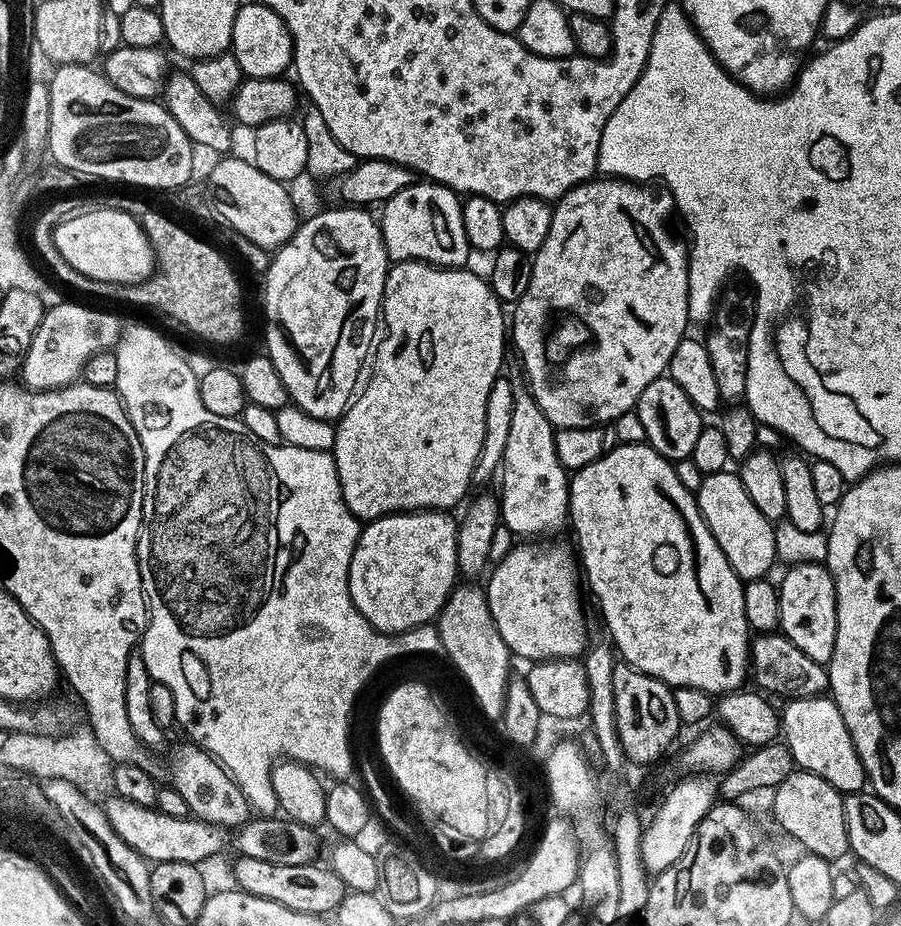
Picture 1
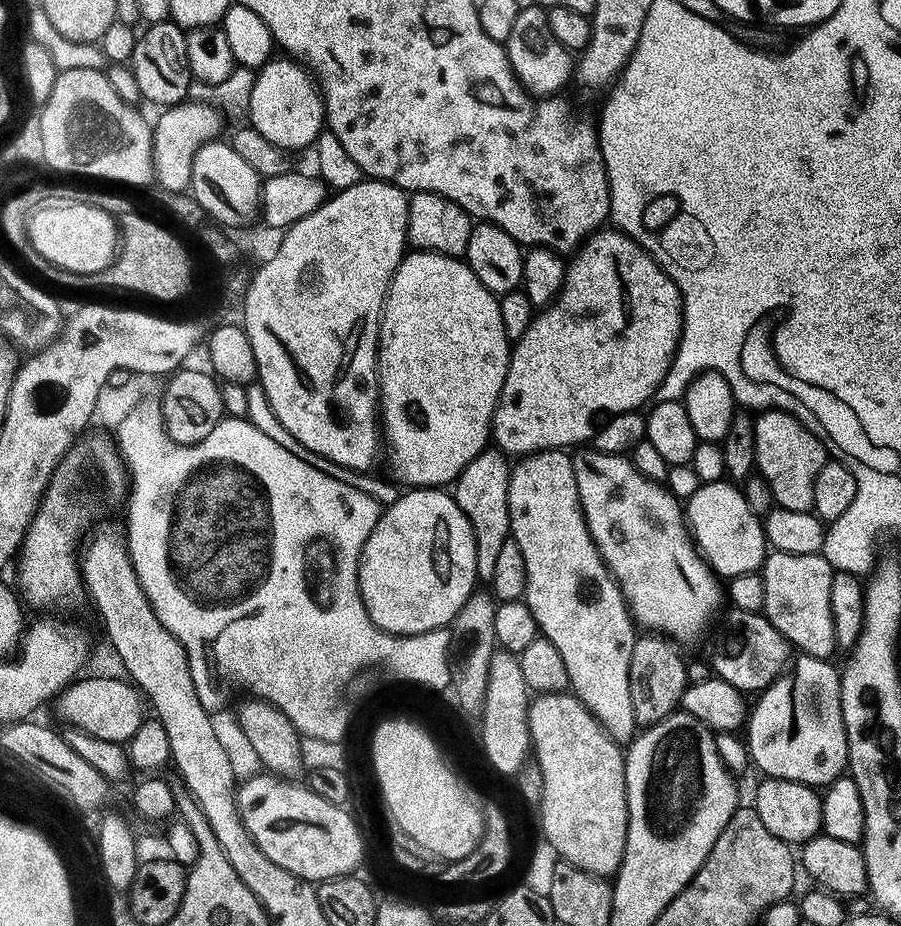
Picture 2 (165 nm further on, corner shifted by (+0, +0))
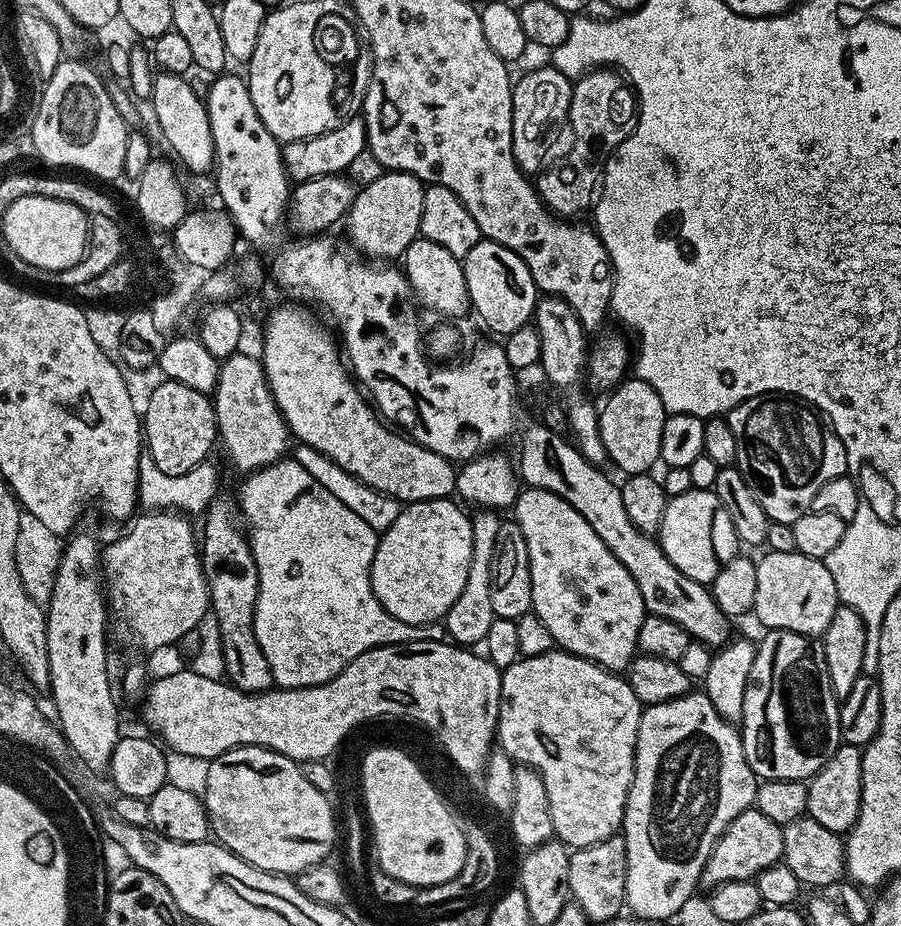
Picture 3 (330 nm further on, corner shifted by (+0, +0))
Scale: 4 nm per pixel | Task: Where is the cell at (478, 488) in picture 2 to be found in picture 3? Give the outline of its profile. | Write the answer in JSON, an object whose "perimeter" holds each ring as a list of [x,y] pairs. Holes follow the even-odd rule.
{"perimeter":[[[482,510],[478,512],[478,515],[474,514],[471,521],[472,561],[470,562],[470,574],[466,574],[466,586],[462,586],[462,594],[458,594],[458,602],[454,602],[454,606],[450,606],[448,615],[442,621],[447,635],[460,646],[483,645],[492,621],[497,619],[490,604],[491,566],[494,558],[495,539],[498,536],[502,520],[495,511]]]}

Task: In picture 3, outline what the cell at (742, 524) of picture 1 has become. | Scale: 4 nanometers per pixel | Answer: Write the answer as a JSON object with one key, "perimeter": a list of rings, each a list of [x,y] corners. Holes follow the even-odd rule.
{"perimeter":[[[693,488],[667,501],[658,531],[658,543],[666,558],[670,558],[673,566],[682,570],[686,578],[694,578],[694,582],[706,585],[711,585],[712,580],[718,578],[720,567],[733,560],[742,548],[734,522],[730,522],[730,514],[726,514],[726,506],[722,506],[715,491],[706,488]]]}

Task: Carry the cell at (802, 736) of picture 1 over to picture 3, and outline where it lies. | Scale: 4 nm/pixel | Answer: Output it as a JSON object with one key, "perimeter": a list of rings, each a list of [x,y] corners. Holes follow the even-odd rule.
{"perimeter":[[[768,630],[763,633],[764,641],[759,641],[754,658],[754,666],[748,675],[748,685],[746,686],[746,702],[744,703],[744,719],[742,721],[742,739],[744,742],[744,753],[746,762],[751,766],[752,772],[761,781],[765,780],[803,780],[805,782],[812,779],[817,772],[823,768],[824,763],[829,760],[836,749],[840,747],[840,705],[841,701],[836,699],[830,686],[830,674],[826,670],[826,658],[824,657],[823,643],[813,642],[809,637],[791,632],[790,630]]]}

